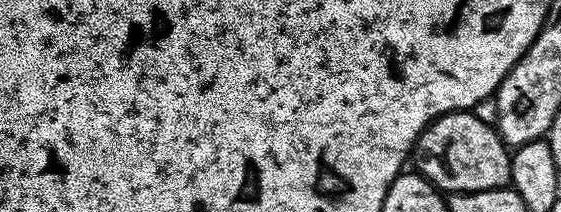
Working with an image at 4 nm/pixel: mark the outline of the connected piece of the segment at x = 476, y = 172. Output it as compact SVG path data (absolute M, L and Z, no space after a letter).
M472 110L447 112L445 116L439 116L432 121L416 140L415 160L415 171L419 172L421 176L425 176L435 188L440 189L441 193L444 194L506 188L509 187L512 178L510 174L512 157L508 145L504 143L500 133L496 131L493 125L482 122L482 118L478 118L475 111Z

